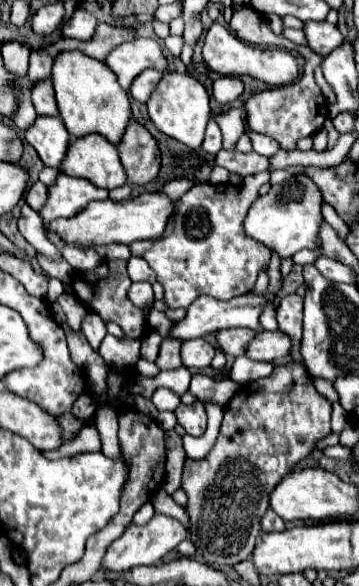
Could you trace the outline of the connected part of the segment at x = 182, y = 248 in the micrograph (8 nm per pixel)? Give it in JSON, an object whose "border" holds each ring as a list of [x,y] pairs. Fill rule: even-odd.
{"border":[[[268,171],[248,175],[240,183],[240,193],[226,185],[196,183],[174,203],[174,213],[168,219],[162,239],[130,243],[132,255],[146,259],[156,271],[158,283],[162,283],[166,291],[164,301],[170,309],[188,307],[200,295],[228,301],[252,291],[258,271],[270,261],[270,249],[244,233],[244,219],[252,203],[258,199],[258,189],[268,183],[268,179]]]}

